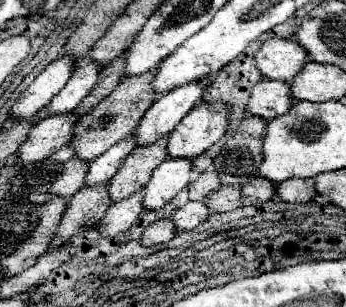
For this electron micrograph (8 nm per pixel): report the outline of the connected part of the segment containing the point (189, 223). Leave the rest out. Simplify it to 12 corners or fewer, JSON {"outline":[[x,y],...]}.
{"outline":[[188,202],[172,214],[178,232],[208,220],[204,202]]}

